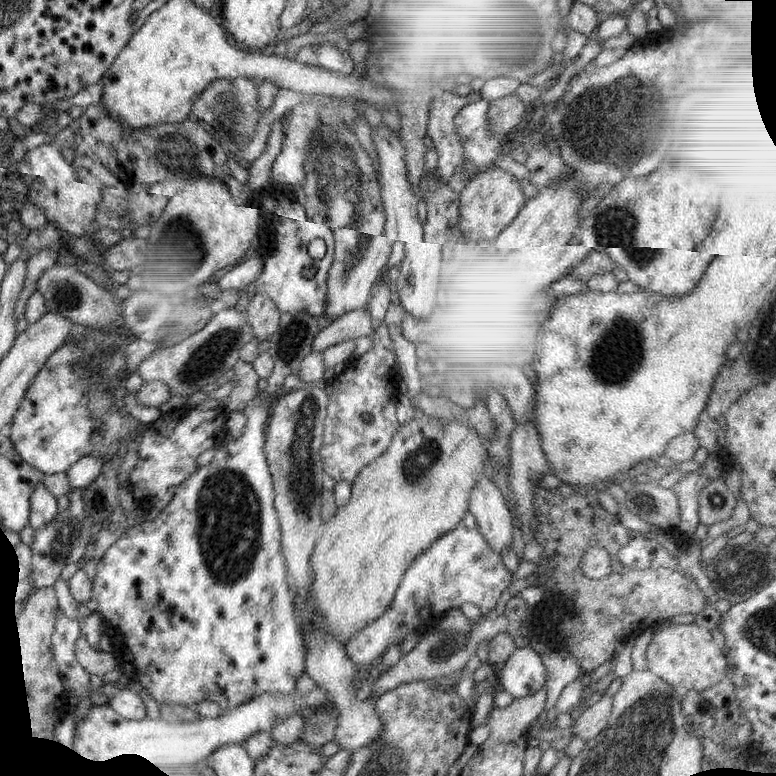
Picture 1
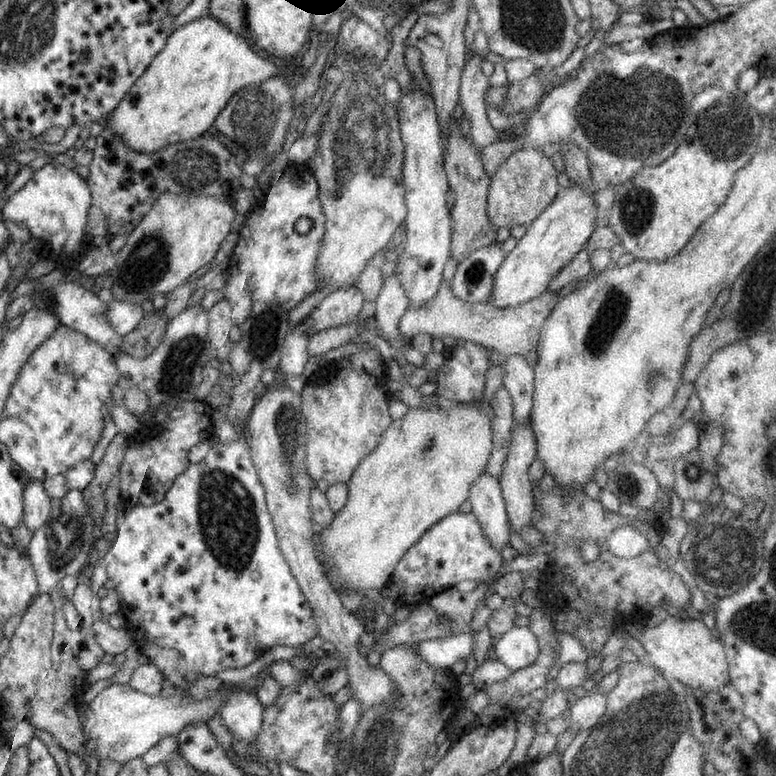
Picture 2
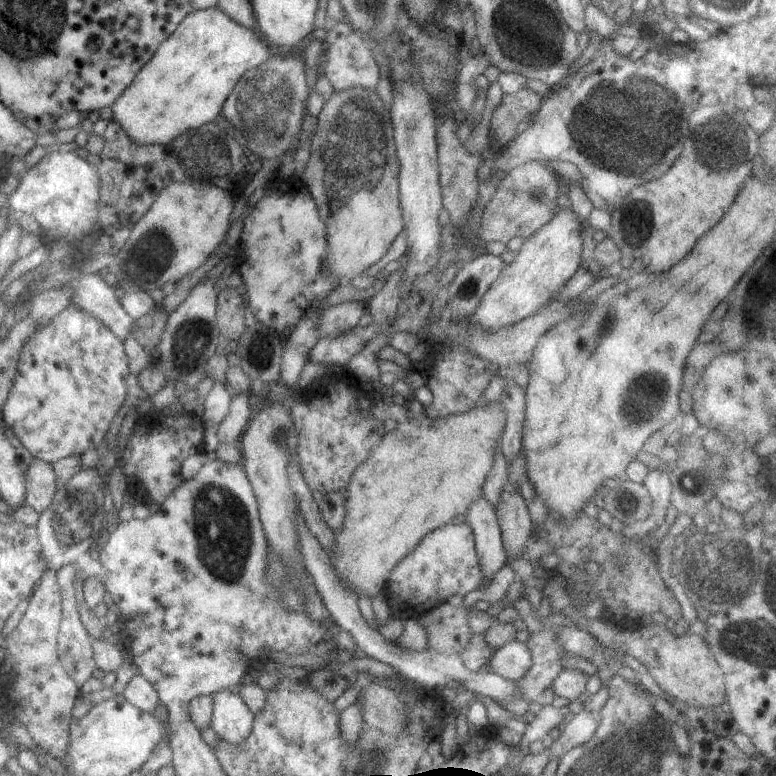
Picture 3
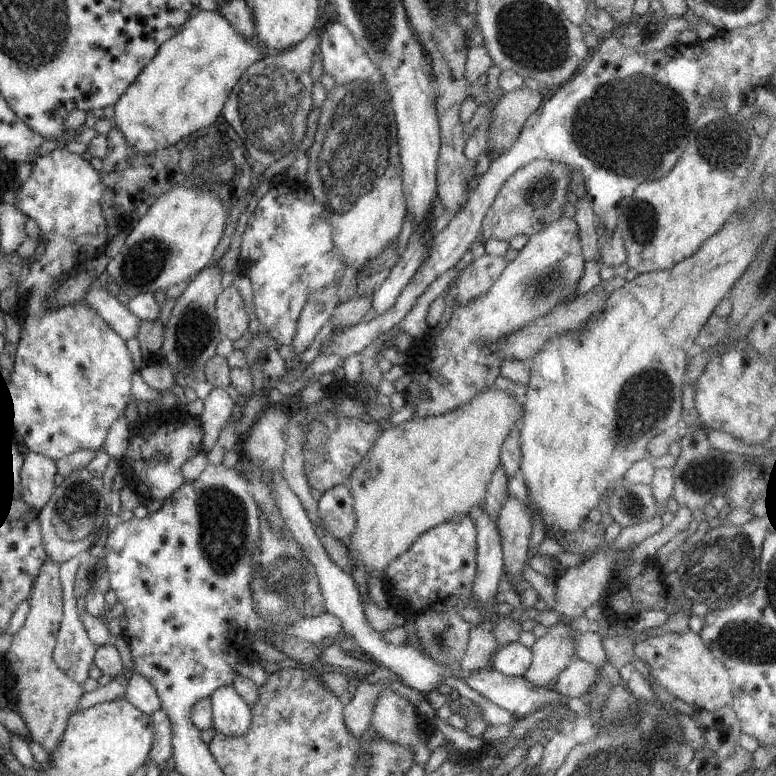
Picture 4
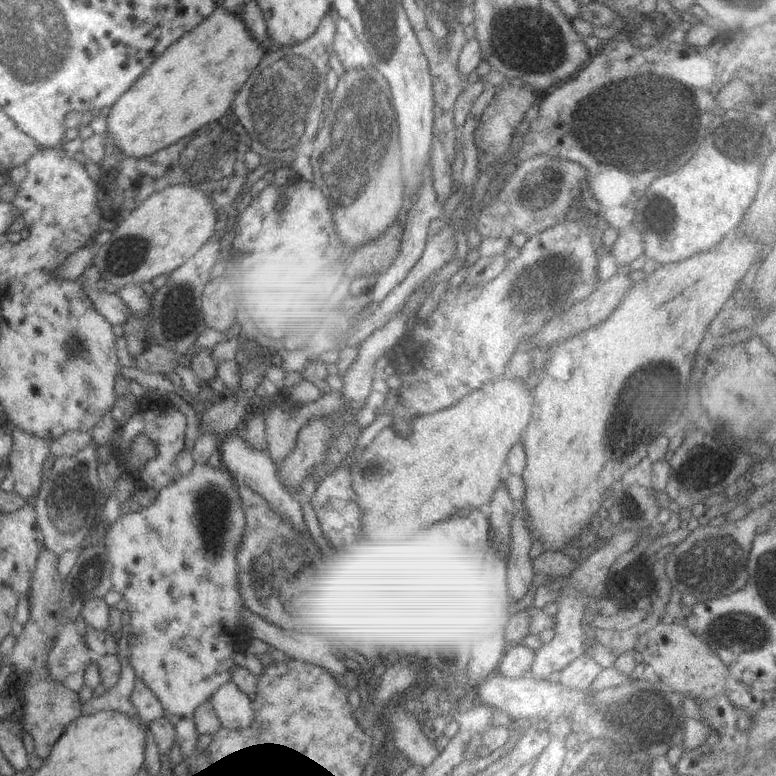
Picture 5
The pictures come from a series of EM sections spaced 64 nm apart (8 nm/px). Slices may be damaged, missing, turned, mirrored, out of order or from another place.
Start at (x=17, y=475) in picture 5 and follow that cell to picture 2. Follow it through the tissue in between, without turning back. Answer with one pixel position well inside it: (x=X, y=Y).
(x=36, y=506)

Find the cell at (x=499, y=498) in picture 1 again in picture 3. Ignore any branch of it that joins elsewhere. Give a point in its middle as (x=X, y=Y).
(x=482, y=518)

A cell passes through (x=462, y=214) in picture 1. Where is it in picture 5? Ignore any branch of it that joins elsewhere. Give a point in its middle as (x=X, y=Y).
(x=542, y=191)

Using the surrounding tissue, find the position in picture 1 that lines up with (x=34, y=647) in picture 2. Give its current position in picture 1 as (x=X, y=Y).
(x=32, y=637)

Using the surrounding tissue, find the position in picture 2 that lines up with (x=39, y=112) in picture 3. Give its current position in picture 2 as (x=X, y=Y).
(x=33, y=127)

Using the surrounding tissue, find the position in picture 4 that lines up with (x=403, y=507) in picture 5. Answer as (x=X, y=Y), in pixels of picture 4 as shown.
(x=400, y=510)

